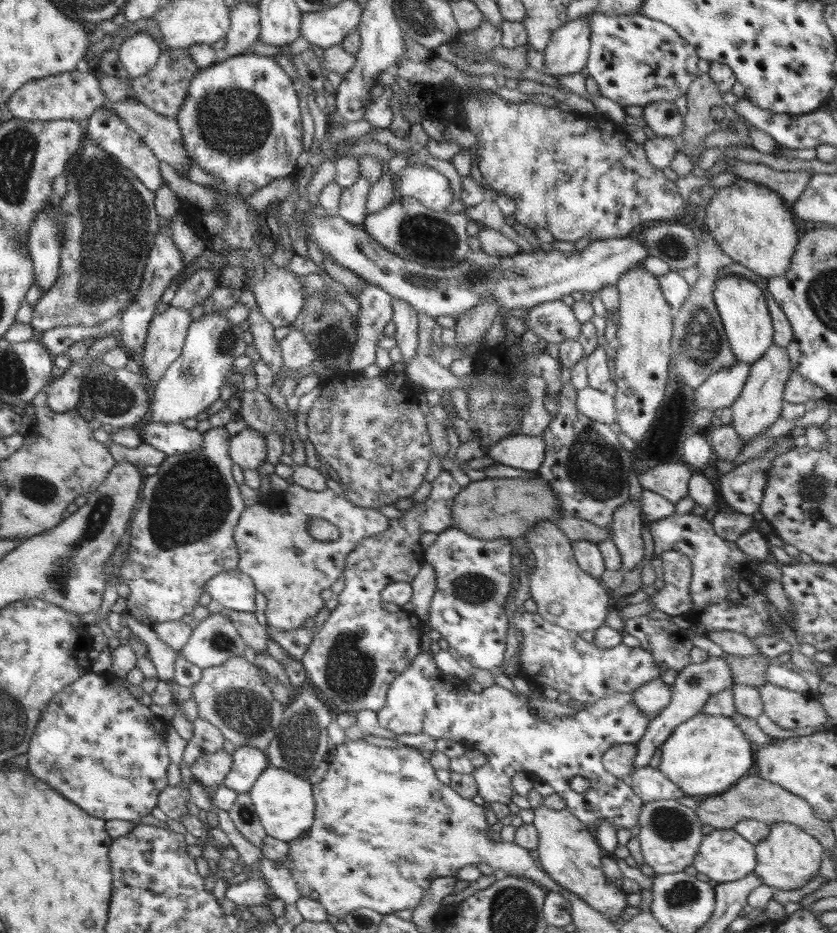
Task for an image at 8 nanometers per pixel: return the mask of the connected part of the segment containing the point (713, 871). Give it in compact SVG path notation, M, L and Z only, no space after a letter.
M714 829L703 836L692 866L718 883L734 882L756 866L754 845L734 829Z

